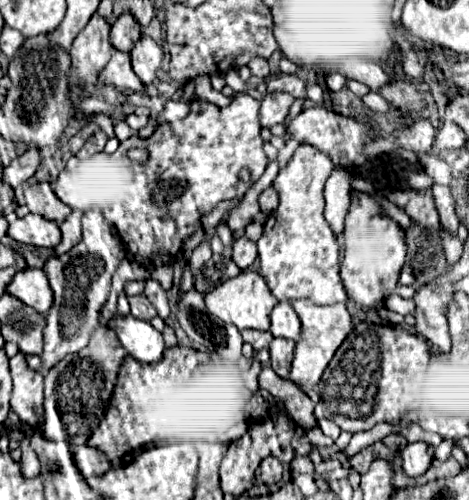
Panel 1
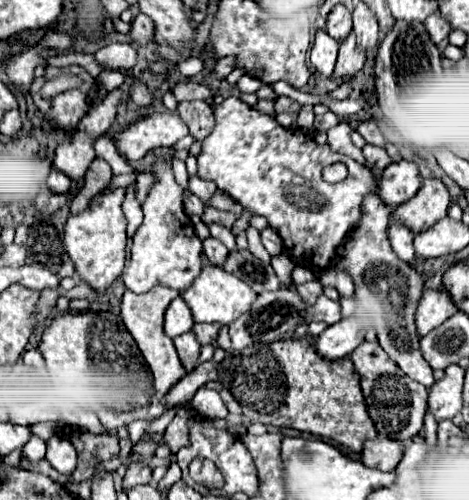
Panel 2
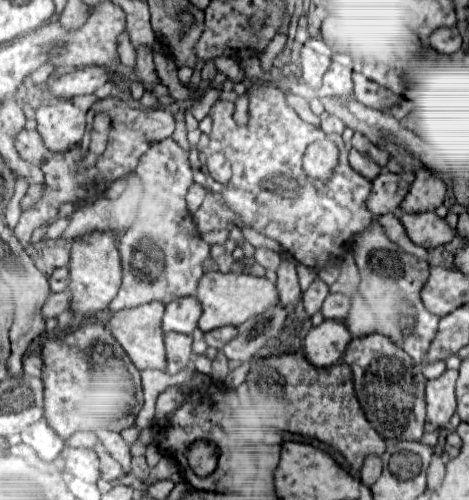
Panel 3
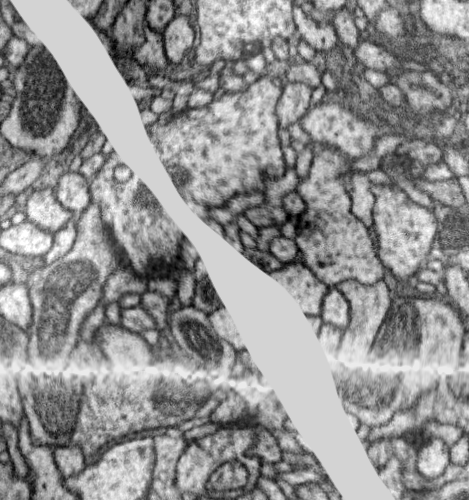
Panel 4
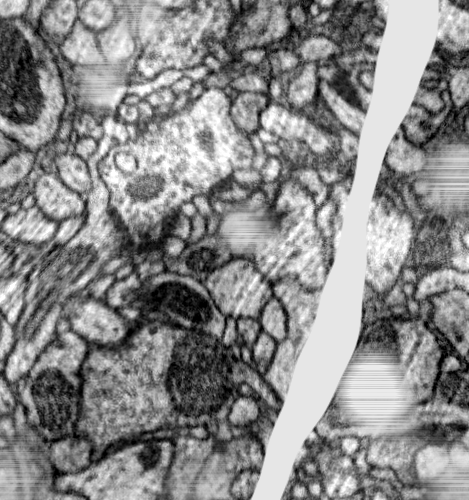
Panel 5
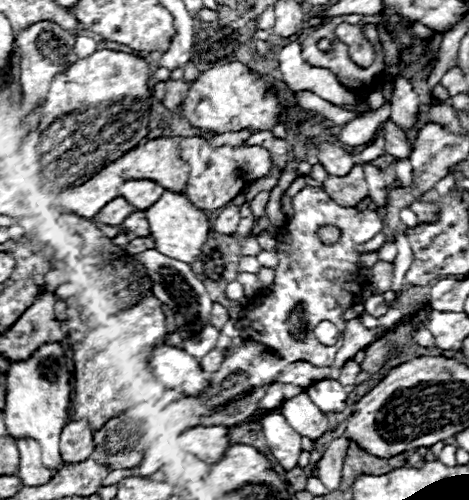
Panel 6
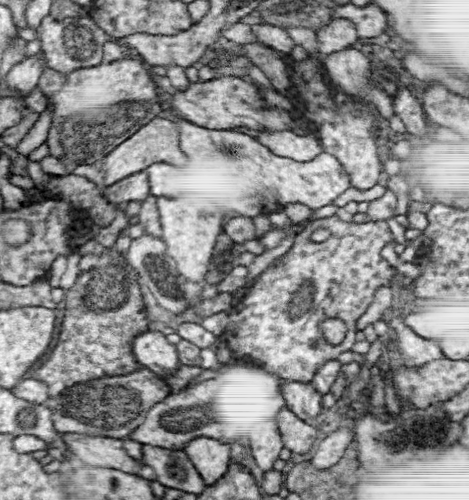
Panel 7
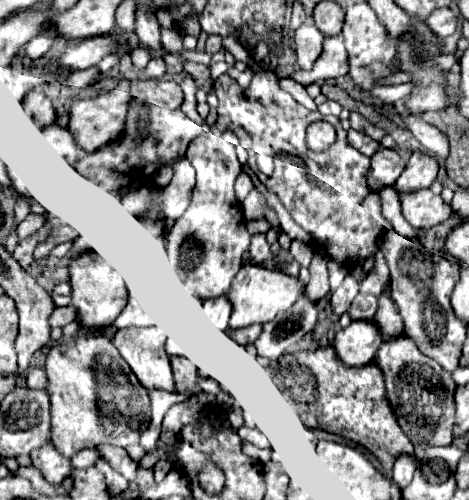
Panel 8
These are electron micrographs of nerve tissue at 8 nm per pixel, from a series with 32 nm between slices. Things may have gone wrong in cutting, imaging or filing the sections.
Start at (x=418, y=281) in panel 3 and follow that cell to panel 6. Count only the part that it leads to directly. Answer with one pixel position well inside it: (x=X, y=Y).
(x=236, y=387)

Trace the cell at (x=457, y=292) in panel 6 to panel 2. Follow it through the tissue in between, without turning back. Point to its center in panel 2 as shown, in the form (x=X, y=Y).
(x=324, y=54)

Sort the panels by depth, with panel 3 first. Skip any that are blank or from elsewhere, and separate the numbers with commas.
3, 8, 7, 1, 4, 2, 5, 6

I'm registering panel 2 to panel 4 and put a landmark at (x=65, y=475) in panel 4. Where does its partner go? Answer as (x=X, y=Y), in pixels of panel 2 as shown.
(x=386, y=471)

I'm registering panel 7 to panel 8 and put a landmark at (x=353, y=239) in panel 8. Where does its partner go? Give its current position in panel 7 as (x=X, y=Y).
(x=246, y=334)

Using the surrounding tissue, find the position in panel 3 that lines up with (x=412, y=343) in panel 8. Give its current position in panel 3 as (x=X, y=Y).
(x=382, y=337)

